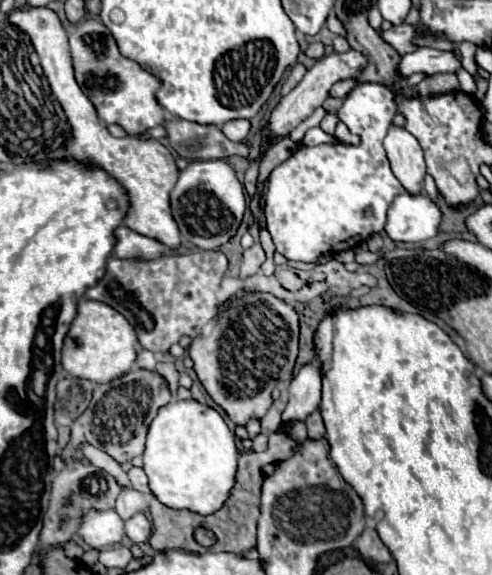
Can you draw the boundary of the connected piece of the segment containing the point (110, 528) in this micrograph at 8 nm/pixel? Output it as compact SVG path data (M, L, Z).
M90 510L78 530L78 536L96 550L114 546L124 538L124 522L114 510Z

